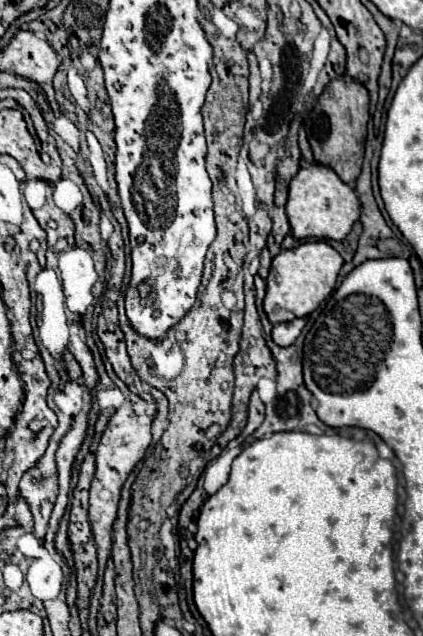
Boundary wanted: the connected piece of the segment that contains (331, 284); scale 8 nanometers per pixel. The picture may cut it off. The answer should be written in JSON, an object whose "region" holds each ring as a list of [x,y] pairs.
{"region":[[[322,240],[306,242],[292,250],[282,250],[272,260],[272,268],[266,278],[268,288],[264,298],[264,310],[270,322],[280,324],[314,312],[320,306],[320,302],[336,288],[338,272],[342,266],[344,266],[344,258],[340,256],[340,252]]]}

